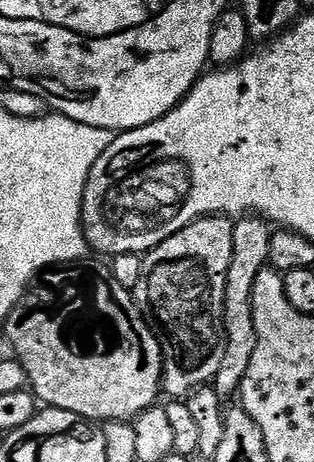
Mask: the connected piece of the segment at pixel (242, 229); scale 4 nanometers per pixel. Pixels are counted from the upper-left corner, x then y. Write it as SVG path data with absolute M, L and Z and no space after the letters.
M248 215L237 220L232 226L234 235L234 251L231 253L231 263L227 271L226 287L224 288L224 329L225 346L222 367L214 378L214 388L222 399L232 396L239 390L246 367L249 366L250 356L257 346L257 333L254 331L252 313L252 293L254 279L265 268L269 260L269 249L273 230L269 222L255 216Z

